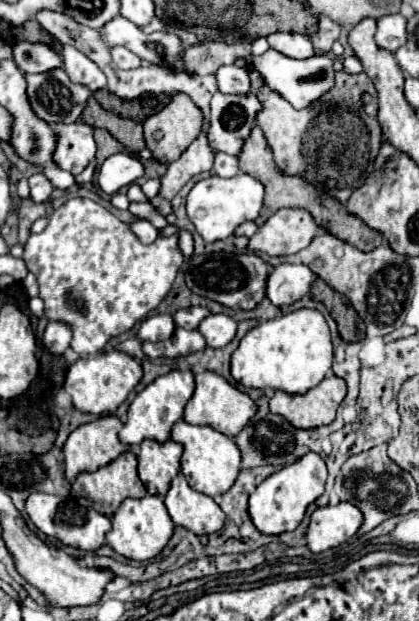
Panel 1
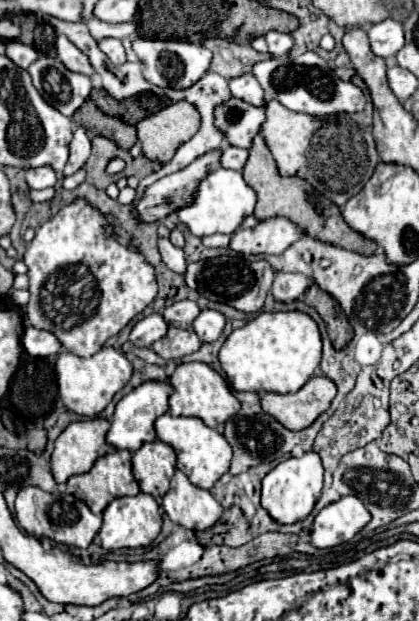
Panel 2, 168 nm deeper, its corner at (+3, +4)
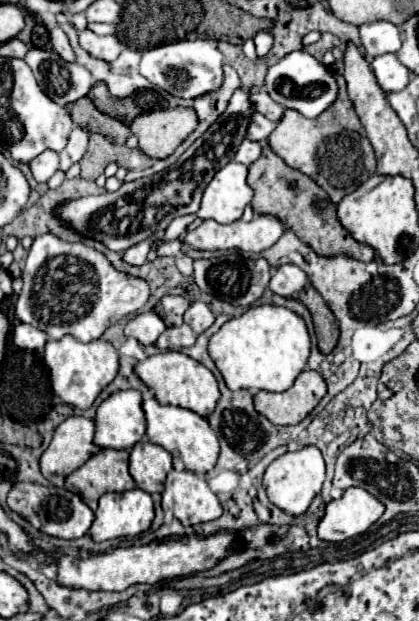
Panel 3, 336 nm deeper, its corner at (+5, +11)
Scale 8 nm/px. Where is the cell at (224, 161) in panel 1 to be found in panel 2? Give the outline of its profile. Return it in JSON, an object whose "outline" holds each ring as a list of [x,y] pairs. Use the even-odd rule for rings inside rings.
{"outline":[[[226,145],[224,147],[224,153],[222,153],[222,167],[226,169],[236,169],[236,171],[242,171],[244,165],[248,161],[248,149],[240,149],[240,147],[234,147],[234,145]]]}

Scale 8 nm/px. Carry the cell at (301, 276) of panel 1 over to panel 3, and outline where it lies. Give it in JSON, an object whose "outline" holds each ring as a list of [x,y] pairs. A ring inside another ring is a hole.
{"outline":[[[284,264],[274,272],[274,276],[270,280],[270,290],[280,296],[294,296],[306,286],[306,282],[308,282],[308,278],[306,278],[304,270],[300,270],[294,264]]]}

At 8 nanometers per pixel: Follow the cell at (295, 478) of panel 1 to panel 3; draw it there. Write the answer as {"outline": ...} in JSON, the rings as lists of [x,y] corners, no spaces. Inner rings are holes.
{"outline":[[[304,446],[296,452],[286,452],[278,456],[264,472],[264,488],[274,506],[284,510],[286,514],[300,516],[308,510],[314,496],[322,490],[324,482],[324,458],[316,446]]]}

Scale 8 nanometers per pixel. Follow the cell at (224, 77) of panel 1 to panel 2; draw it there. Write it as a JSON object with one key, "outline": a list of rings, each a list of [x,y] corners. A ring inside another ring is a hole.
{"outline":[[[246,73],[246,75],[240,75],[236,79],[230,81],[230,91],[234,97],[238,99],[244,99],[246,103],[254,105],[254,107],[266,107],[266,97],[264,97],[264,91],[260,87],[260,83],[256,81],[256,77],[252,73]]]}

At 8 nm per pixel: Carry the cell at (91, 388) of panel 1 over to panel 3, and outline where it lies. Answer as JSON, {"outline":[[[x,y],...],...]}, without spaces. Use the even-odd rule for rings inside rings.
{"outline":[[[64,336],[62,340],[50,340],[46,344],[44,362],[50,370],[50,382],[52,382],[54,394],[62,402],[76,406],[80,410],[88,410],[94,404],[96,396],[116,378],[120,368],[118,352],[110,342],[94,340],[84,344],[72,336]]]}

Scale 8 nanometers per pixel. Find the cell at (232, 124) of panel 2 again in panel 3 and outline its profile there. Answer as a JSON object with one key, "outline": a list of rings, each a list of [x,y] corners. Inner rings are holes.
{"outline":[[[252,112],[252,120],[248,124],[246,138],[254,140],[254,142],[264,142],[268,138],[268,134],[274,130],[274,126],[276,124],[272,124],[272,120],[268,120],[264,114]]]}

